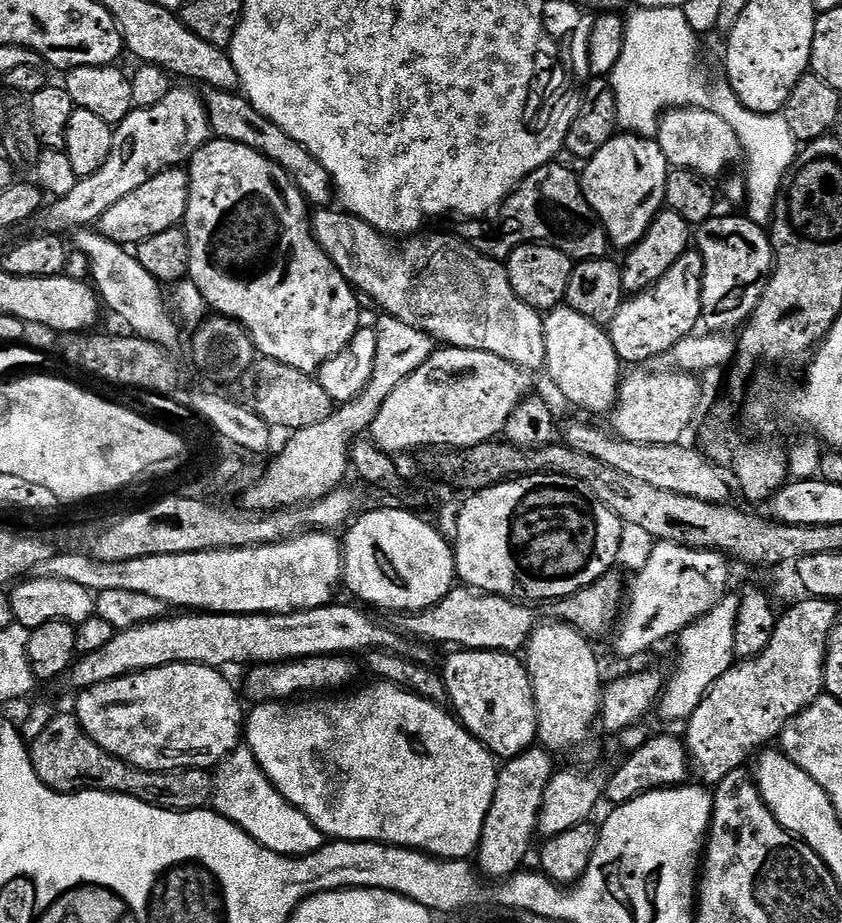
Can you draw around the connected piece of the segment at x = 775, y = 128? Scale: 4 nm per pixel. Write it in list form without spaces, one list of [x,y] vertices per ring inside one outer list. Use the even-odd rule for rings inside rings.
[[[636,8],[633,16],[627,17],[624,26],[622,54],[610,73],[610,83],[616,95],[618,114],[616,123],[625,133],[651,137],[660,117],[674,108],[701,108],[718,114],[727,121],[734,134],[738,135],[741,153],[747,160],[745,177],[744,212],[748,219],[758,225],[771,221],[781,183],[800,153],[800,142],[794,138],[781,113],[758,113],[745,108],[734,94],[731,84],[708,85],[700,60],[696,57],[697,33],[686,22],[683,8],[650,10]],[[742,116],[756,120],[760,129],[756,140],[748,136],[748,124],[739,120]]]

